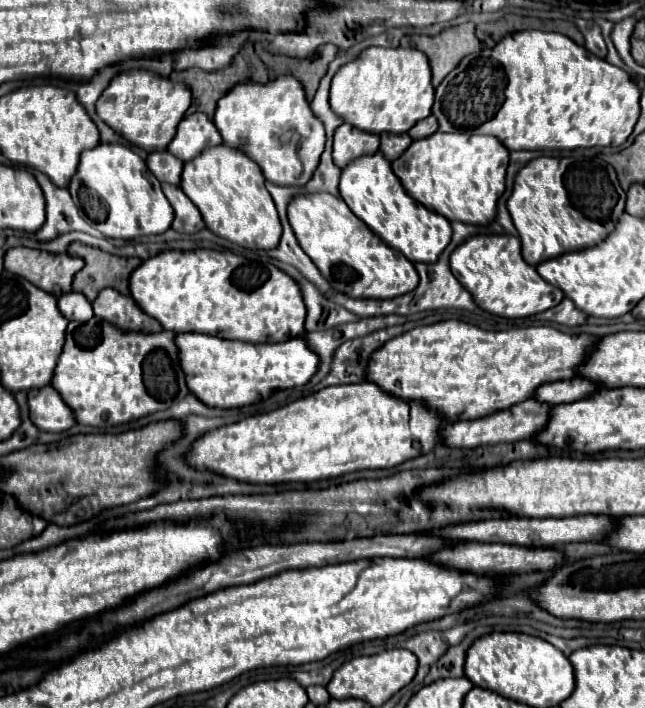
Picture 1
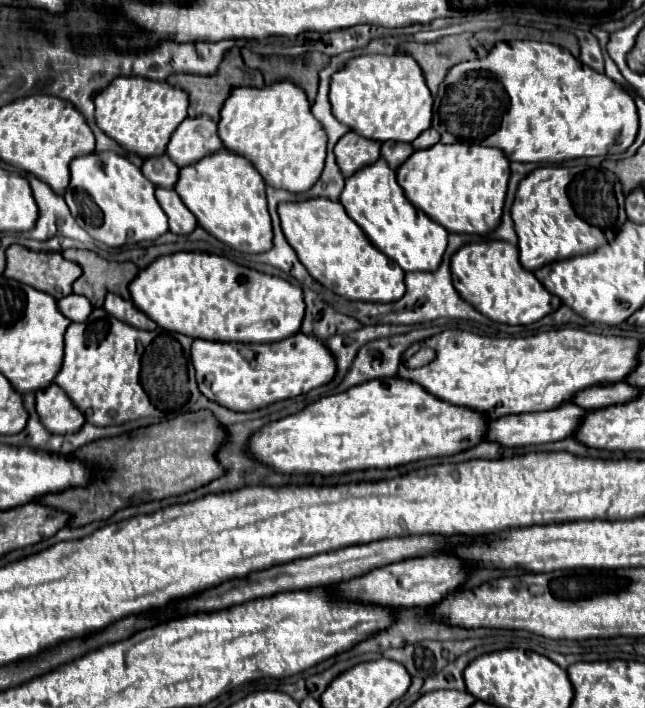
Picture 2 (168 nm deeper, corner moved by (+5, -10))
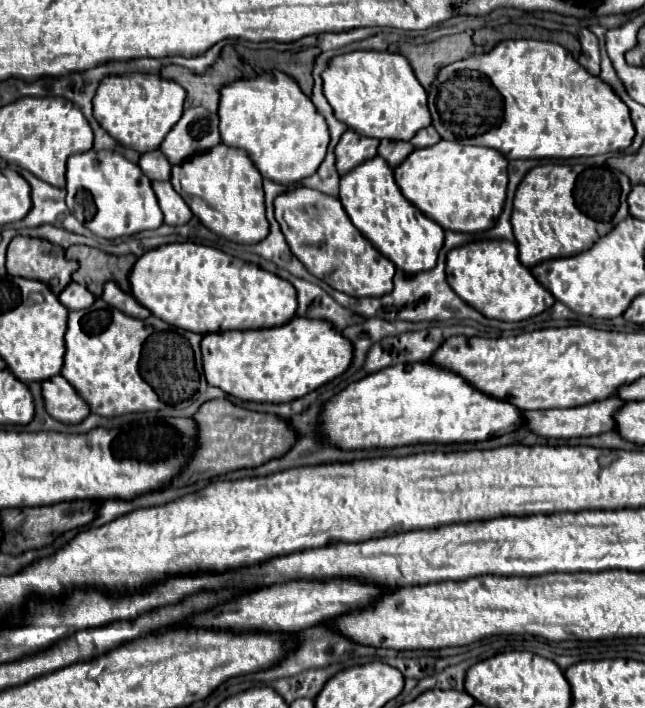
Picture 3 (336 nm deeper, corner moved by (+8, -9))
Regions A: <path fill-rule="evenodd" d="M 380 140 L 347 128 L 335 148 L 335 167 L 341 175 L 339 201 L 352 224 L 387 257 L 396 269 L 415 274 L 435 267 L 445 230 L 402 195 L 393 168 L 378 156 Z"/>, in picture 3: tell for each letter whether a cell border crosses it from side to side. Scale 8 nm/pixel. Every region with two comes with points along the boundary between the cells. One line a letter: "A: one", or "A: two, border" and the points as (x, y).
A: two, border (377, 156), (369, 158), (357, 166), (353, 166), (341, 176)

